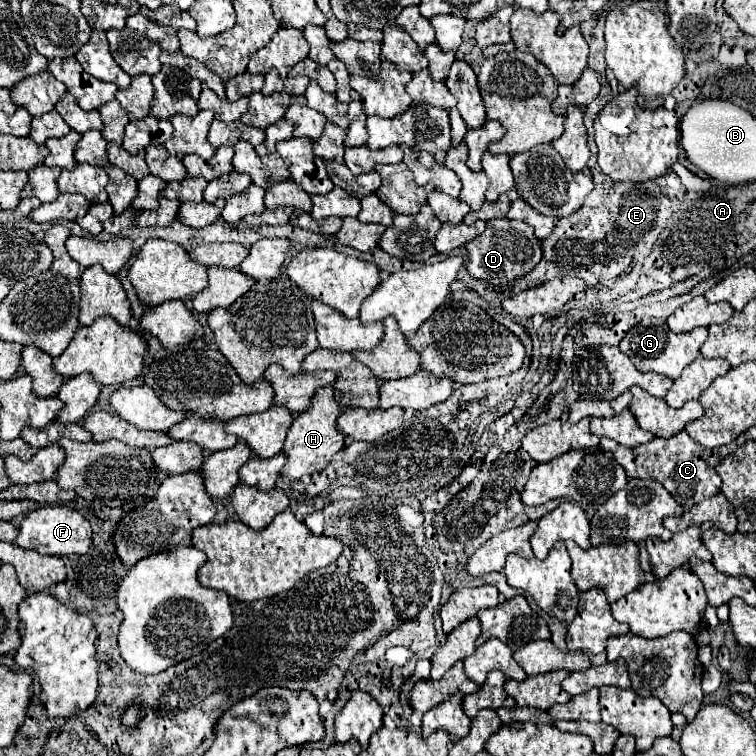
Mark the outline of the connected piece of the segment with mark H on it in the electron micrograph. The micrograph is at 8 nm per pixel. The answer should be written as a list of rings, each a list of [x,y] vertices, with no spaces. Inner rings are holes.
[[[320,387],[312,397],[310,407],[302,415],[298,415],[288,429],[288,437],[282,447],[282,451],[286,453],[286,465],[280,471],[280,475],[284,479],[298,481],[304,475],[322,471],[330,463],[332,455],[336,455],[344,447],[344,435],[340,431],[336,431],[338,413],[340,413],[340,407],[338,407],[338,403],[334,403],[332,387]]]

